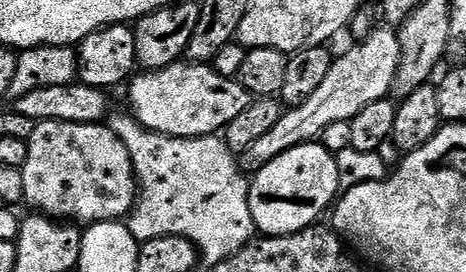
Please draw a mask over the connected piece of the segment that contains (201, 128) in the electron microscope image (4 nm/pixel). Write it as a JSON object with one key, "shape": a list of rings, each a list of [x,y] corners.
{"shape":[[[179,61],[168,65],[164,69],[155,71],[142,71],[135,74],[129,80],[130,87],[130,107],[135,119],[140,125],[144,125],[150,131],[155,131],[168,137],[204,137],[205,135],[217,135],[225,132],[228,124],[232,122],[248,105],[252,102],[252,96],[248,89],[237,79],[220,77],[216,69],[210,63],[192,63],[189,61]]]}

